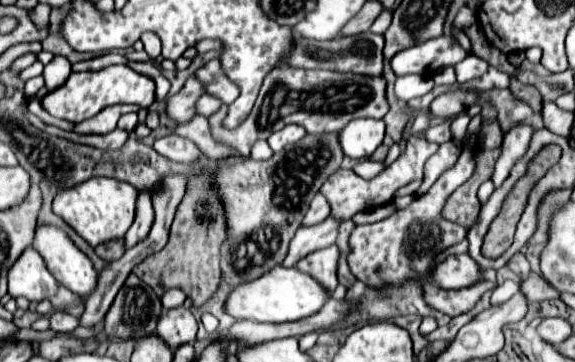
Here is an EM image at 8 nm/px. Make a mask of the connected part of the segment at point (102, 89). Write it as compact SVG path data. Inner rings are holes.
M111 65L101 71L87 71L87 73L71 73L69 79L55 91L49 91L41 105L57 119L65 119L71 123L81 123L85 119L91 119L101 109L117 103L135 103L139 107L149 109L155 101L155 81L147 75L135 73L127 65Z

